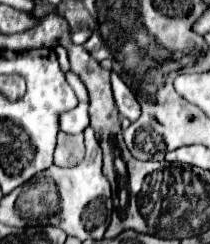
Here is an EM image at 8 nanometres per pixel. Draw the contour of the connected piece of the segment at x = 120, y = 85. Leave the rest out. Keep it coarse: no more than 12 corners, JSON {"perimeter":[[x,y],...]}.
{"perimeter":[[115,72],[113,96],[119,112],[131,122],[141,114],[137,98]]}

